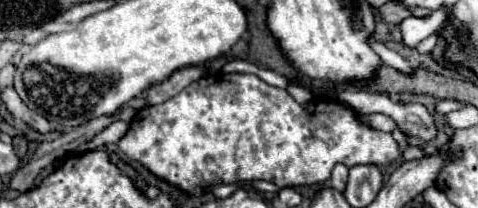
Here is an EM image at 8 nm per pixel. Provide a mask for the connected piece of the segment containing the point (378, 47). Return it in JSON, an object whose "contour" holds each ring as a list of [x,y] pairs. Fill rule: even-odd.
{"contour":[[[368,37],[368,45],[378,53],[378,57],[382,59],[382,63],[384,63],[384,65],[394,67],[394,69],[398,69],[398,71],[402,71],[402,73],[412,73],[412,71],[414,71],[414,69],[412,69],[412,65],[410,65],[406,59],[402,59],[396,51],[388,49],[384,43],[380,43],[380,41],[376,41],[376,39]]]}

